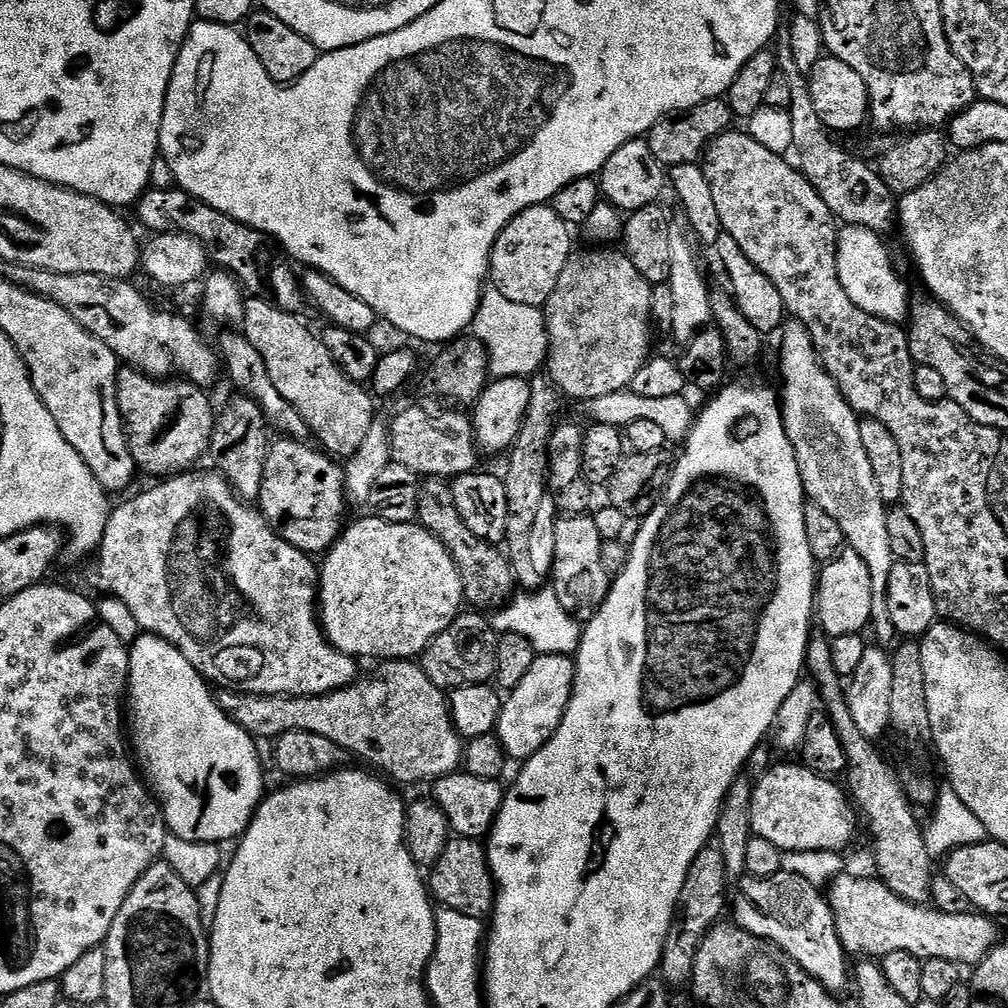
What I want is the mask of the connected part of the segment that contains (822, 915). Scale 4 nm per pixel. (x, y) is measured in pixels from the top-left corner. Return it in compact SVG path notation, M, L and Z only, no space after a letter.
M783 870L770 878L745 874L735 885L730 908L736 911L734 920L739 927L771 944L777 944L786 955L794 958L794 962L798 962L798 966L802 966L802 970L822 982L829 992L840 994L847 984L849 987L850 960L838 938L828 897L817 885Z

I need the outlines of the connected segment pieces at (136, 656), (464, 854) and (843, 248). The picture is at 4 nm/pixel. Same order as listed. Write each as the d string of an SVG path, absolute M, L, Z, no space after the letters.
M140 634L136 641L131 641L128 649L128 691L126 693L126 704L130 709L130 720L132 716L130 744L134 749L135 763L142 773L143 779L150 782L151 791L159 803L161 812L164 813L164 822L171 835L178 838L186 838L186 842L210 842L211 844L223 845L225 843L224 840L233 839L232 841L235 841L244 835L244 831L248 829L248 823L254 818L258 806L264 801L266 787L264 788L264 764L260 761L259 750L256 749L257 741L249 732L242 730L242 726L238 726L238 722L234 722L224 713L219 699L214 695L214 692L212 696L211 690L213 691L209 681L204 679L202 673L173 644L166 642L162 637Z
M456 836L449 839L442 858L430 869L426 876L429 893L441 908L458 910L469 918L484 920L491 917L496 906L496 880L488 865L487 847L479 839L471 836Z
M849 224L839 229L836 237L838 250L838 278L842 278L842 290L850 294L850 302L874 318L887 320L889 324L903 325L910 316L908 288L892 265L892 256L884 245L885 237L879 231Z

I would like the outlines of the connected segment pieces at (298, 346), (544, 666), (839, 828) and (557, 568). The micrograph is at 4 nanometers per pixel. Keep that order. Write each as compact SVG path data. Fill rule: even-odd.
M249 299L244 305L242 335L262 354L270 382L302 414L309 433L320 439L319 447L333 457L349 458L362 446L377 419L372 409L373 393L365 385L346 378L319 335L312 333L300 319L299 315L277 308L271 299Z
M537 655L526 678L522 678L522 682L503 697L494 735L509 761L529 760L542 750L542 746L546 746L548 739L558 730L572 700L575 677L576 665L572 656Z
M803 763L776 764L755 781L752 790L752 834L774 842L785 852L839 852L856 836L858 812L835 779L814 774Z
M564 514L556 521L554 566L550 587L558 602L562 602L562 610L566 610L574 619L581 622L591 620L594 613L608 599L608 591L612 588L613 573L608 572L602 562L604 542L591 515Z

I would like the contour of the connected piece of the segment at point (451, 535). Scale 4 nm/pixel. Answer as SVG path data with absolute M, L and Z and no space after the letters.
M428 478L421 483L416 520L420 527L434 534L434 538L446 546L450 558L454 558L462 574L464 599L473 609L495 610L508 603L514 592L512 564L497 545L478 538L478 534L462 522L462 514L458 514L458 506L454 506L454 494L447 479Z

